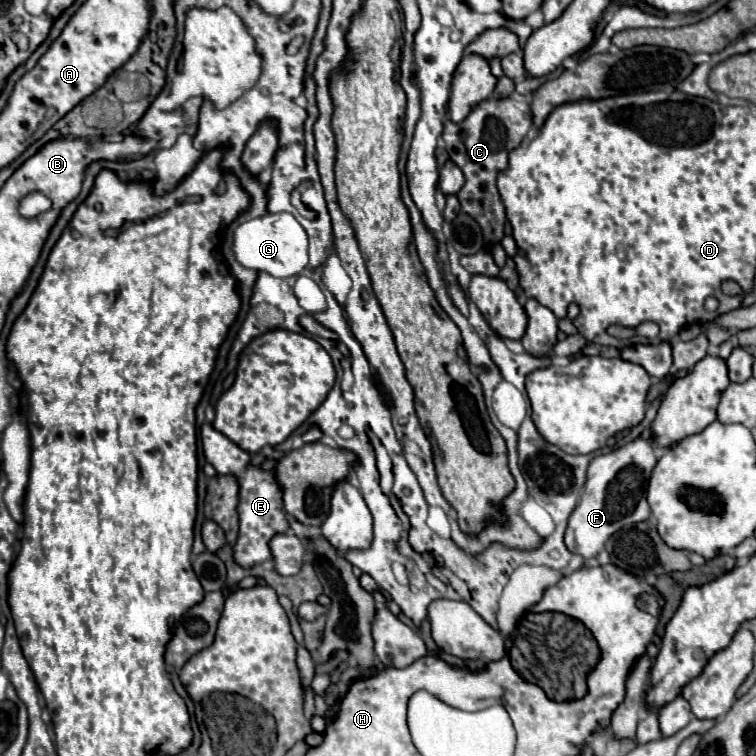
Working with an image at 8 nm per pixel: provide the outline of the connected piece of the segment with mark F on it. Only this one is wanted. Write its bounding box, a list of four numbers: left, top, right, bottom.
[564,436,656,560]

